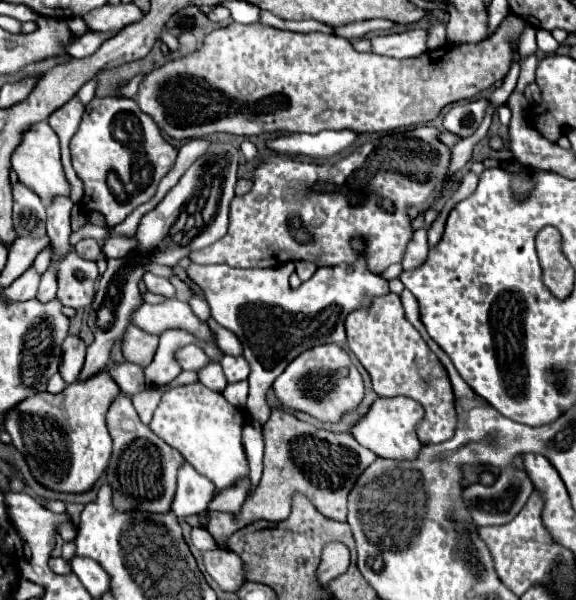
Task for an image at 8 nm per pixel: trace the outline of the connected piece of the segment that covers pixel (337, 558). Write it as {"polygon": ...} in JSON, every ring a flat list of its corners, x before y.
{"polygon":[[331,544,323,548,317,578,321,584,331,582,349,568,349,550,343,544]]}

